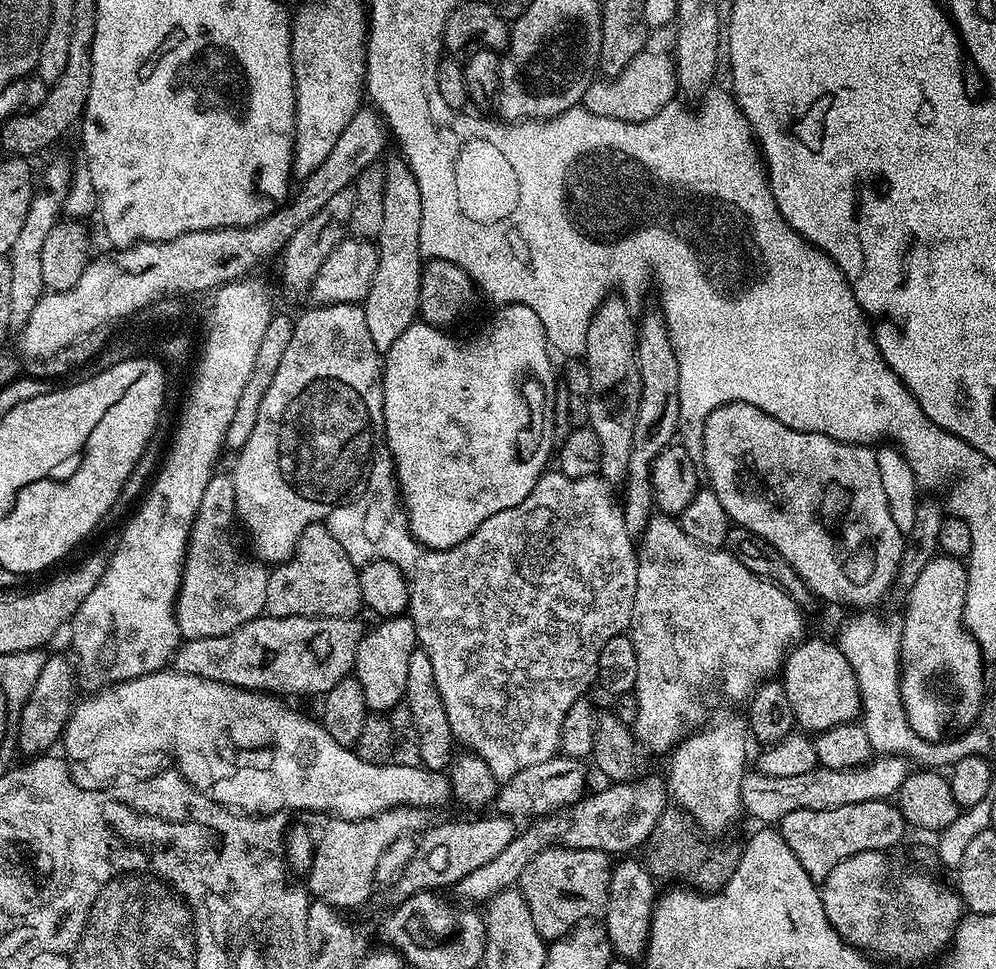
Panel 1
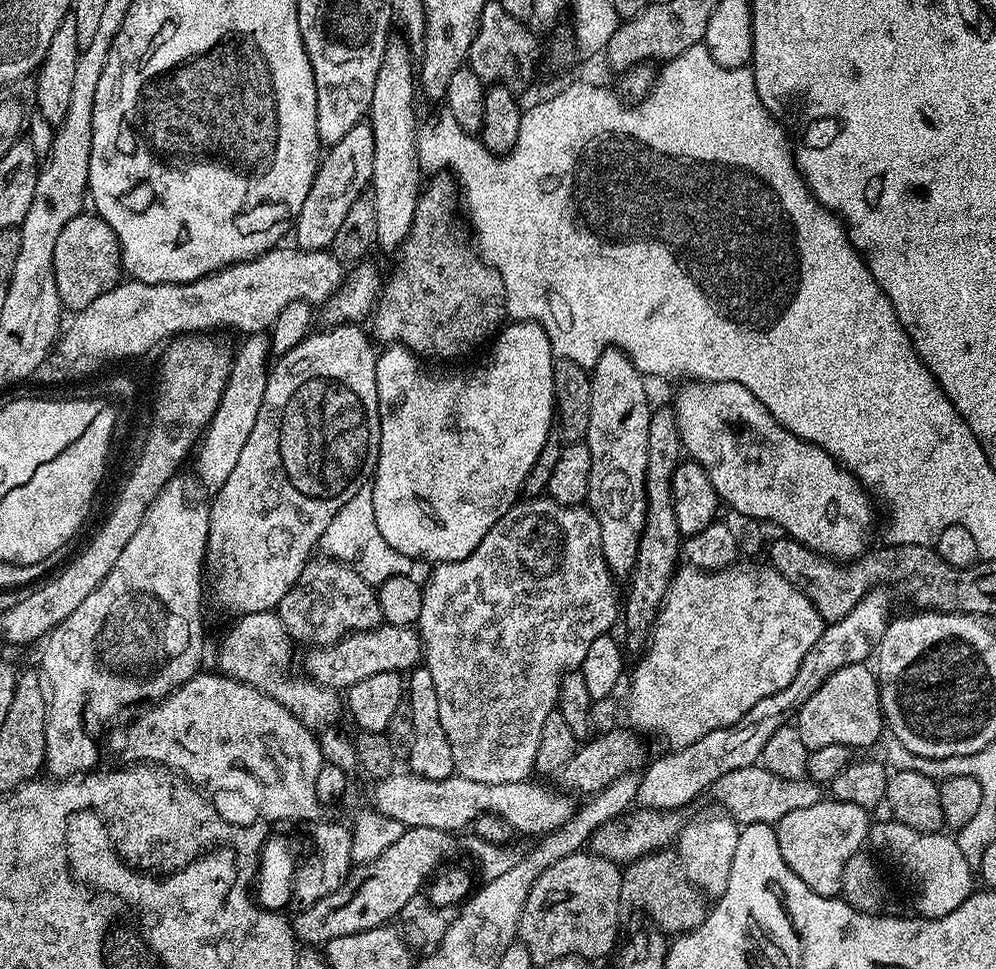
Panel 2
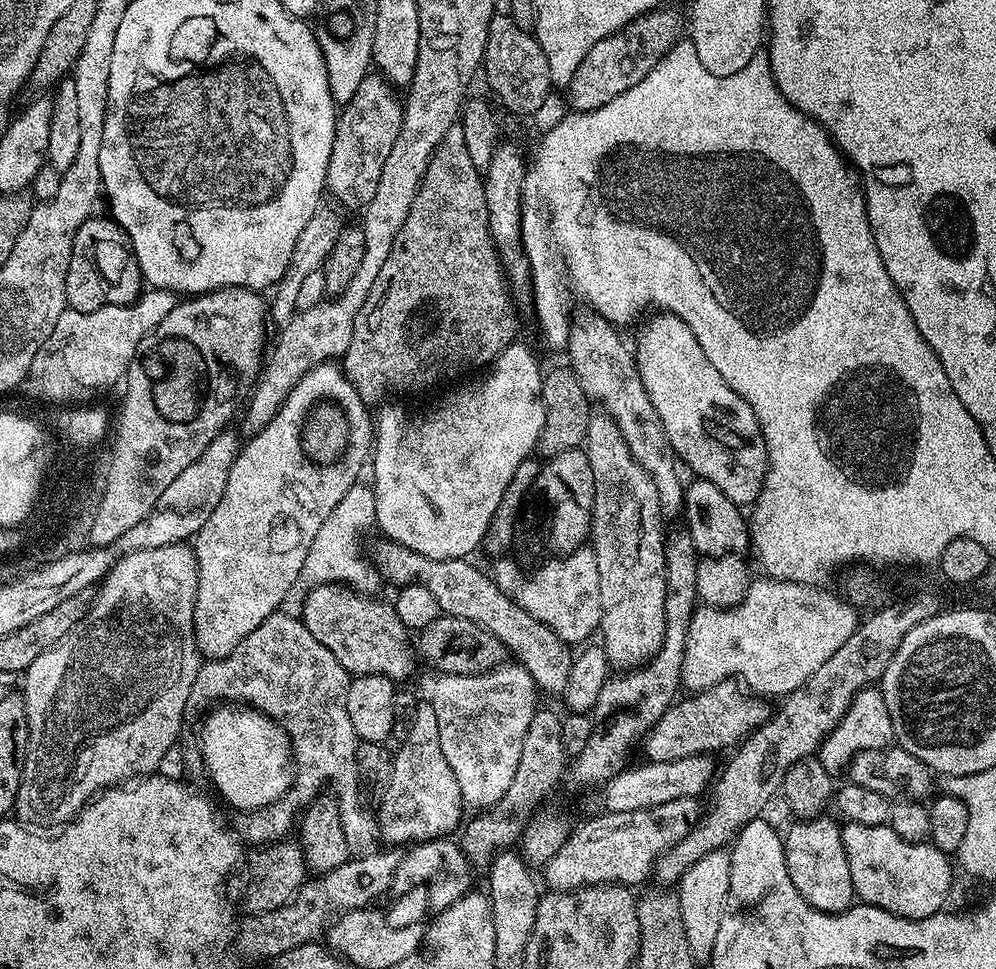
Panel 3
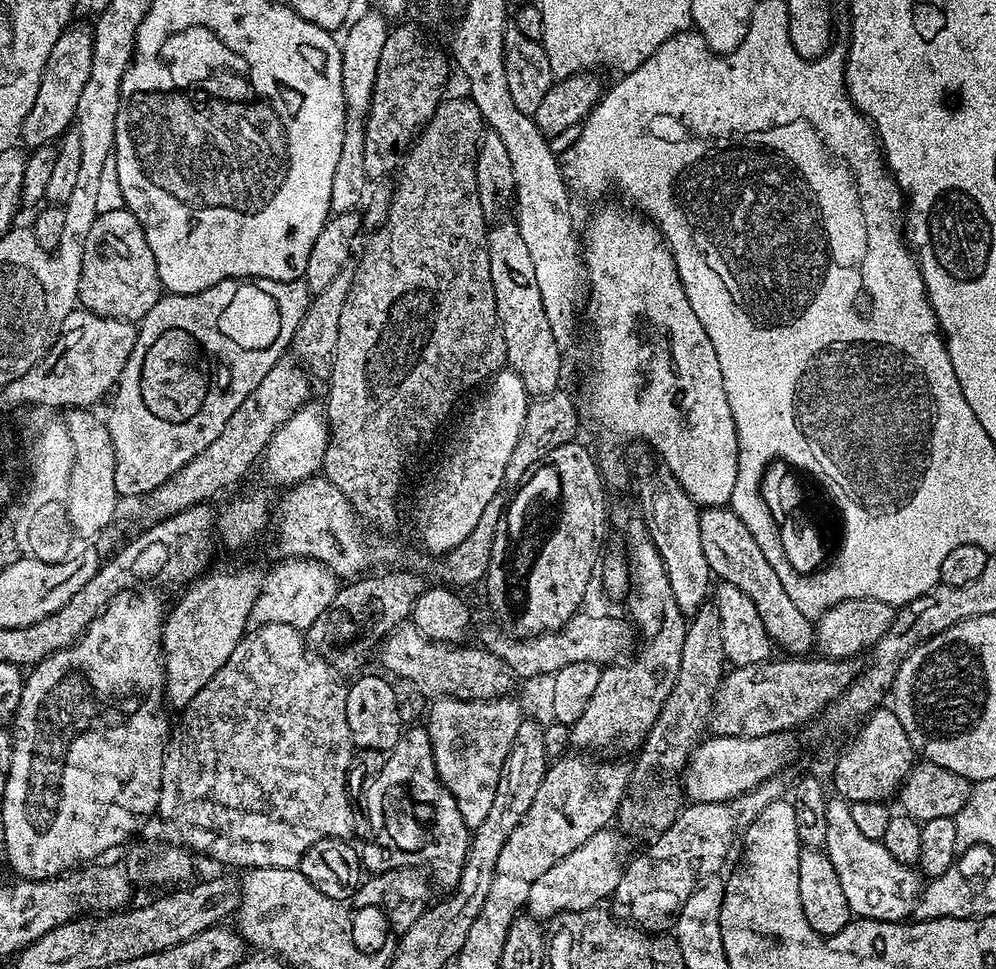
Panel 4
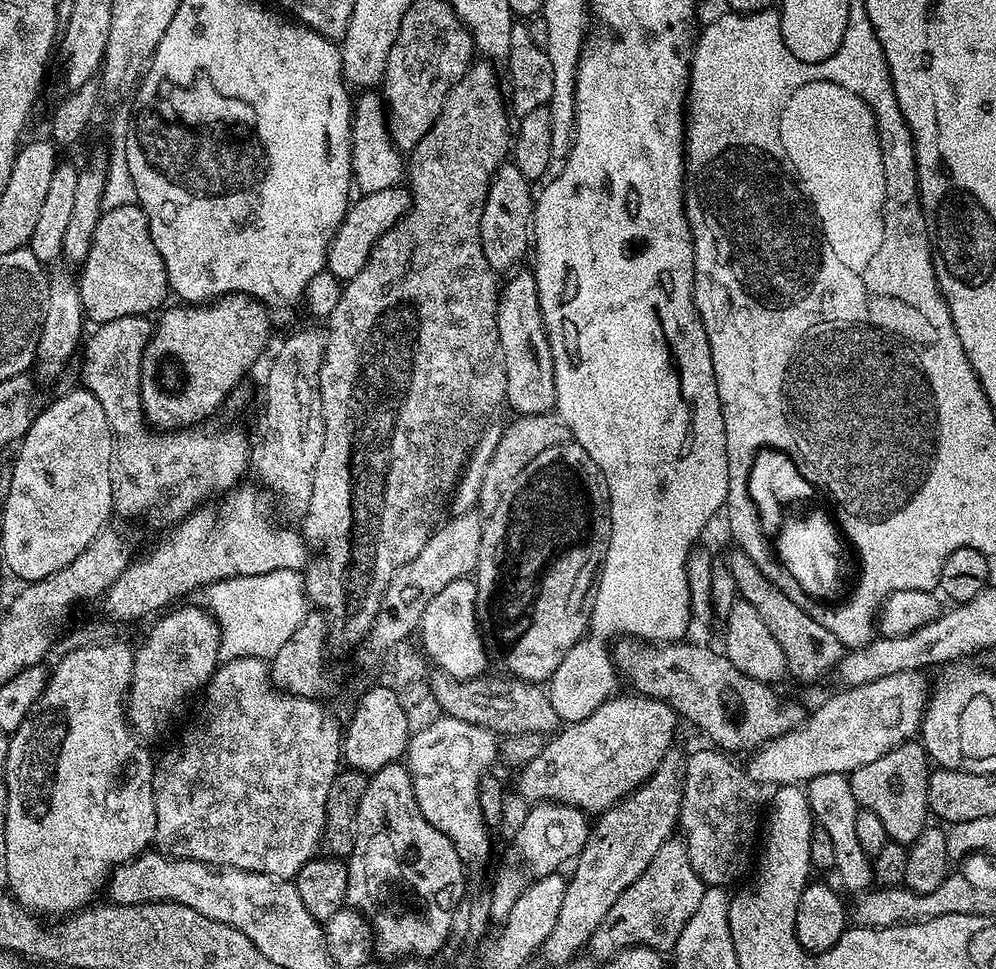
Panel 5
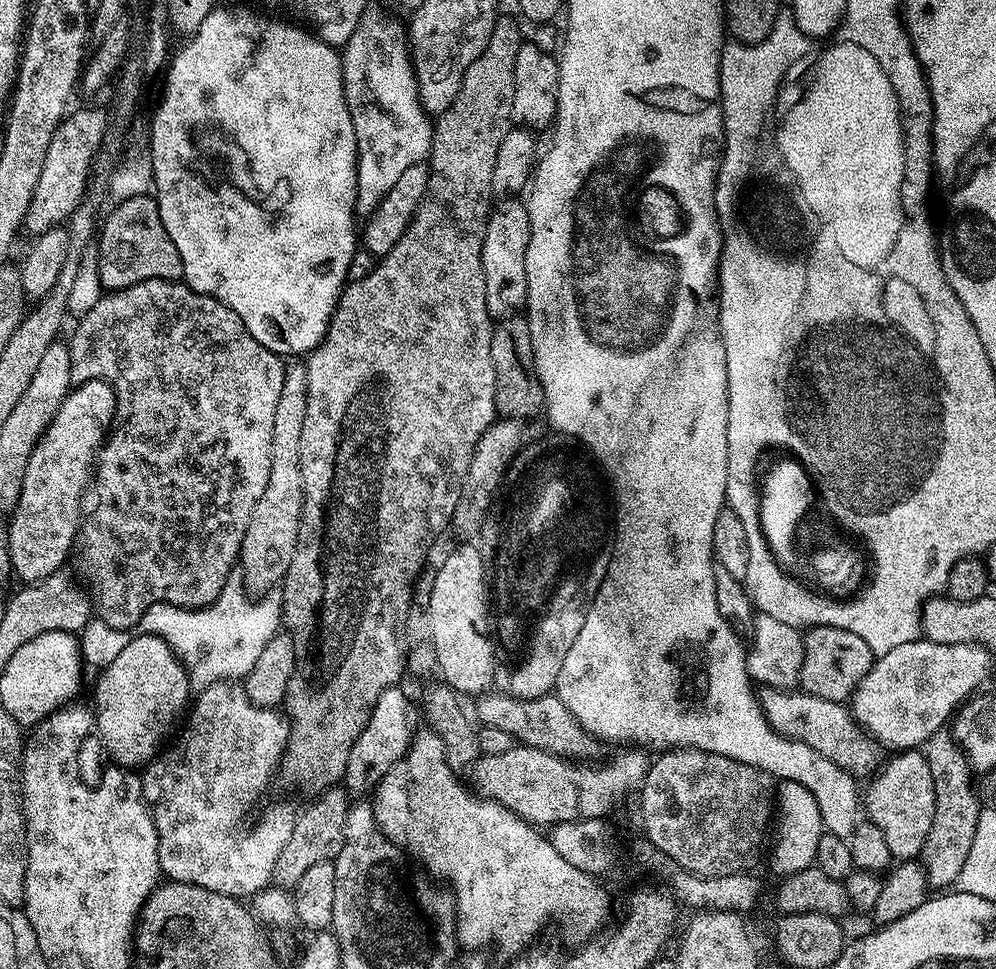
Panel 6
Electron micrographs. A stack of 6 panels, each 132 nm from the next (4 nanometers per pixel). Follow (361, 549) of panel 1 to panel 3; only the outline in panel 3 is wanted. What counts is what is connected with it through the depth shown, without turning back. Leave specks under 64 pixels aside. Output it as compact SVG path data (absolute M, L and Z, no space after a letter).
M358 482L346 490L342 502L322 522L322 530L314 538L314 543L306 554L306 562L302 562L300 571L303 583L308 586L318 584L343 584L361 594L376 594L382 585L382 577L376 571L371 559L364 560L360 553L360 532L370 529L376 522L376 499L367 483Z

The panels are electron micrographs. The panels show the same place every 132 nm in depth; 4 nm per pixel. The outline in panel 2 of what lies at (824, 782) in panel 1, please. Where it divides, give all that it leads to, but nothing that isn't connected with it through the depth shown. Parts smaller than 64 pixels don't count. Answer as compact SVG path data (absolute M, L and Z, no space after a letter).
M753 766L746 769L733 770L718 778L710 789L713 796L721 804L723 811L736 822L745 824L775 825L777 820L790 814L790 810L803 810L805 806L814 806L822 798L821 785L813 784L811 780L791 780L778 778L778 774L770 774L762 766Z

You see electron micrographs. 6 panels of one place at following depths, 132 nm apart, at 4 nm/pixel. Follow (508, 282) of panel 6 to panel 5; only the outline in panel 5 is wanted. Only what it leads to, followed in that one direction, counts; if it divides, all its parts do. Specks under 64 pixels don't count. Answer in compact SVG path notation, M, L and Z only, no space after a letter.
M511 162L500 165L496 176L490 182L490 190L486 194L486 206L482 210L482 254L486 254L486 262L497 274L508 274L517 267L516 264L530 252L532 236L532 214L534 211L534 188Z

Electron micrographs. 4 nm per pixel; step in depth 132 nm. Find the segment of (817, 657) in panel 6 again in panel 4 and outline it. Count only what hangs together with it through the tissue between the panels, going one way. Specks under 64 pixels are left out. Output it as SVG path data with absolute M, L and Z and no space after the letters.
M731 506L704 508L700 514L700 533L702 534L702 551L706 554L706 562L710 566L713 577L717 581L738 586L750 602L754 602L758 615L762 618L762 626L766 626L766 634L777 649L785 648L785 653L800 658L811 653L814 648L814 624L807 616L803 616L790 602L786 590L782 590L782 581L777 572L771 568L770 562L762 554L758 542L754 542L750 530L746 530L742 518L734 514Z

